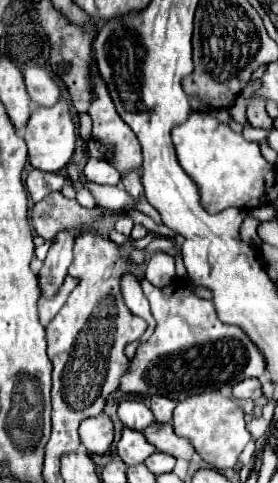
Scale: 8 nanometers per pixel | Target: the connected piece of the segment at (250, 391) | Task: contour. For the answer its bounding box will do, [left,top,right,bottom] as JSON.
[232,378,262,400]

